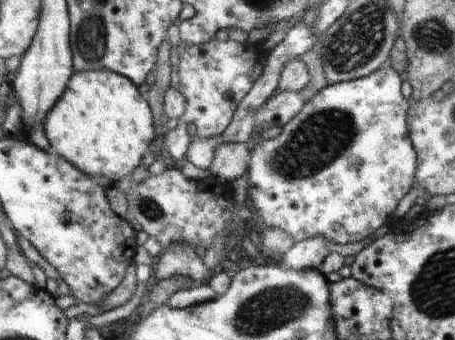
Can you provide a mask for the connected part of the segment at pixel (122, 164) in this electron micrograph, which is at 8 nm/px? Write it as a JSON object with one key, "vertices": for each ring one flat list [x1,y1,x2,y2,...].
{"vertices":[[109,70,74,71,70,76,65,95,46,114,43,127,50,143,50,151,77,166,86,175,94,178,102,176,108,183,121,187,126,183,120,178,126,178,128,174,132,174,132,170,140,164,150,142,154,142,154,122,152,122,148,103,142,98,133,81,125,76]]}

